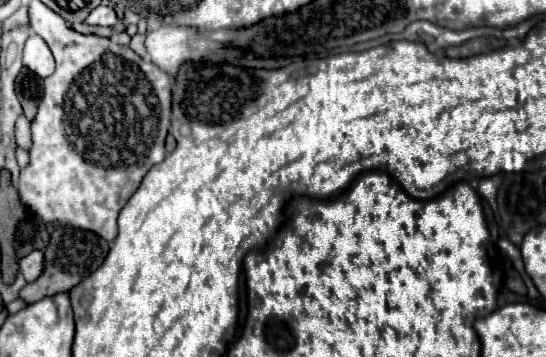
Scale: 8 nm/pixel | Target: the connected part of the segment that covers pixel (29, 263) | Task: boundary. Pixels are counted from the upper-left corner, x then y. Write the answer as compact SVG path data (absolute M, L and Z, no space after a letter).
M33 251L25 259L21 259L21 273L27 283L33 283L35 279L39 279L39 275L43 273L43 267L45 267L45 255L41 251Z

